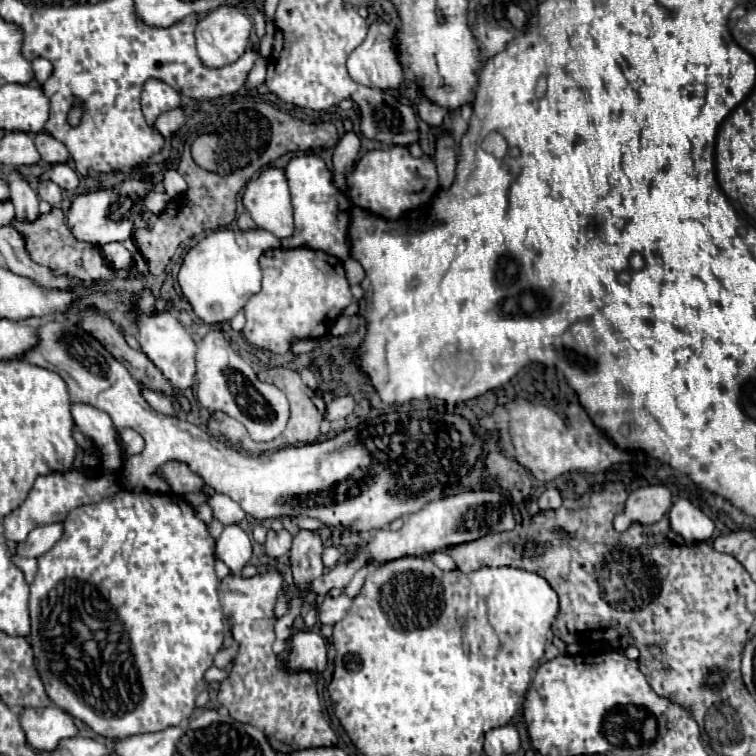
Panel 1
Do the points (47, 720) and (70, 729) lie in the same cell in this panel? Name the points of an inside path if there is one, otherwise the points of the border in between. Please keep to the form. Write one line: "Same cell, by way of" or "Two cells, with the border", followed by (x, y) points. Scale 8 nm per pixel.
Same cell, by way of (49, 719)

